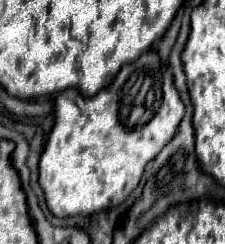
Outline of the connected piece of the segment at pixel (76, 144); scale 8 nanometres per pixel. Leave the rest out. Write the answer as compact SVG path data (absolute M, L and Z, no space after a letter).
M147 51L137 61L125 65L113 83L93 97L83 97L79 89L65 89L55 101L55 125L39 161L39 185L49 211L55 217L93 215L123 203L139 185L145 165L175 135L183 115L185 107L173 85L173 73L155 51Z

